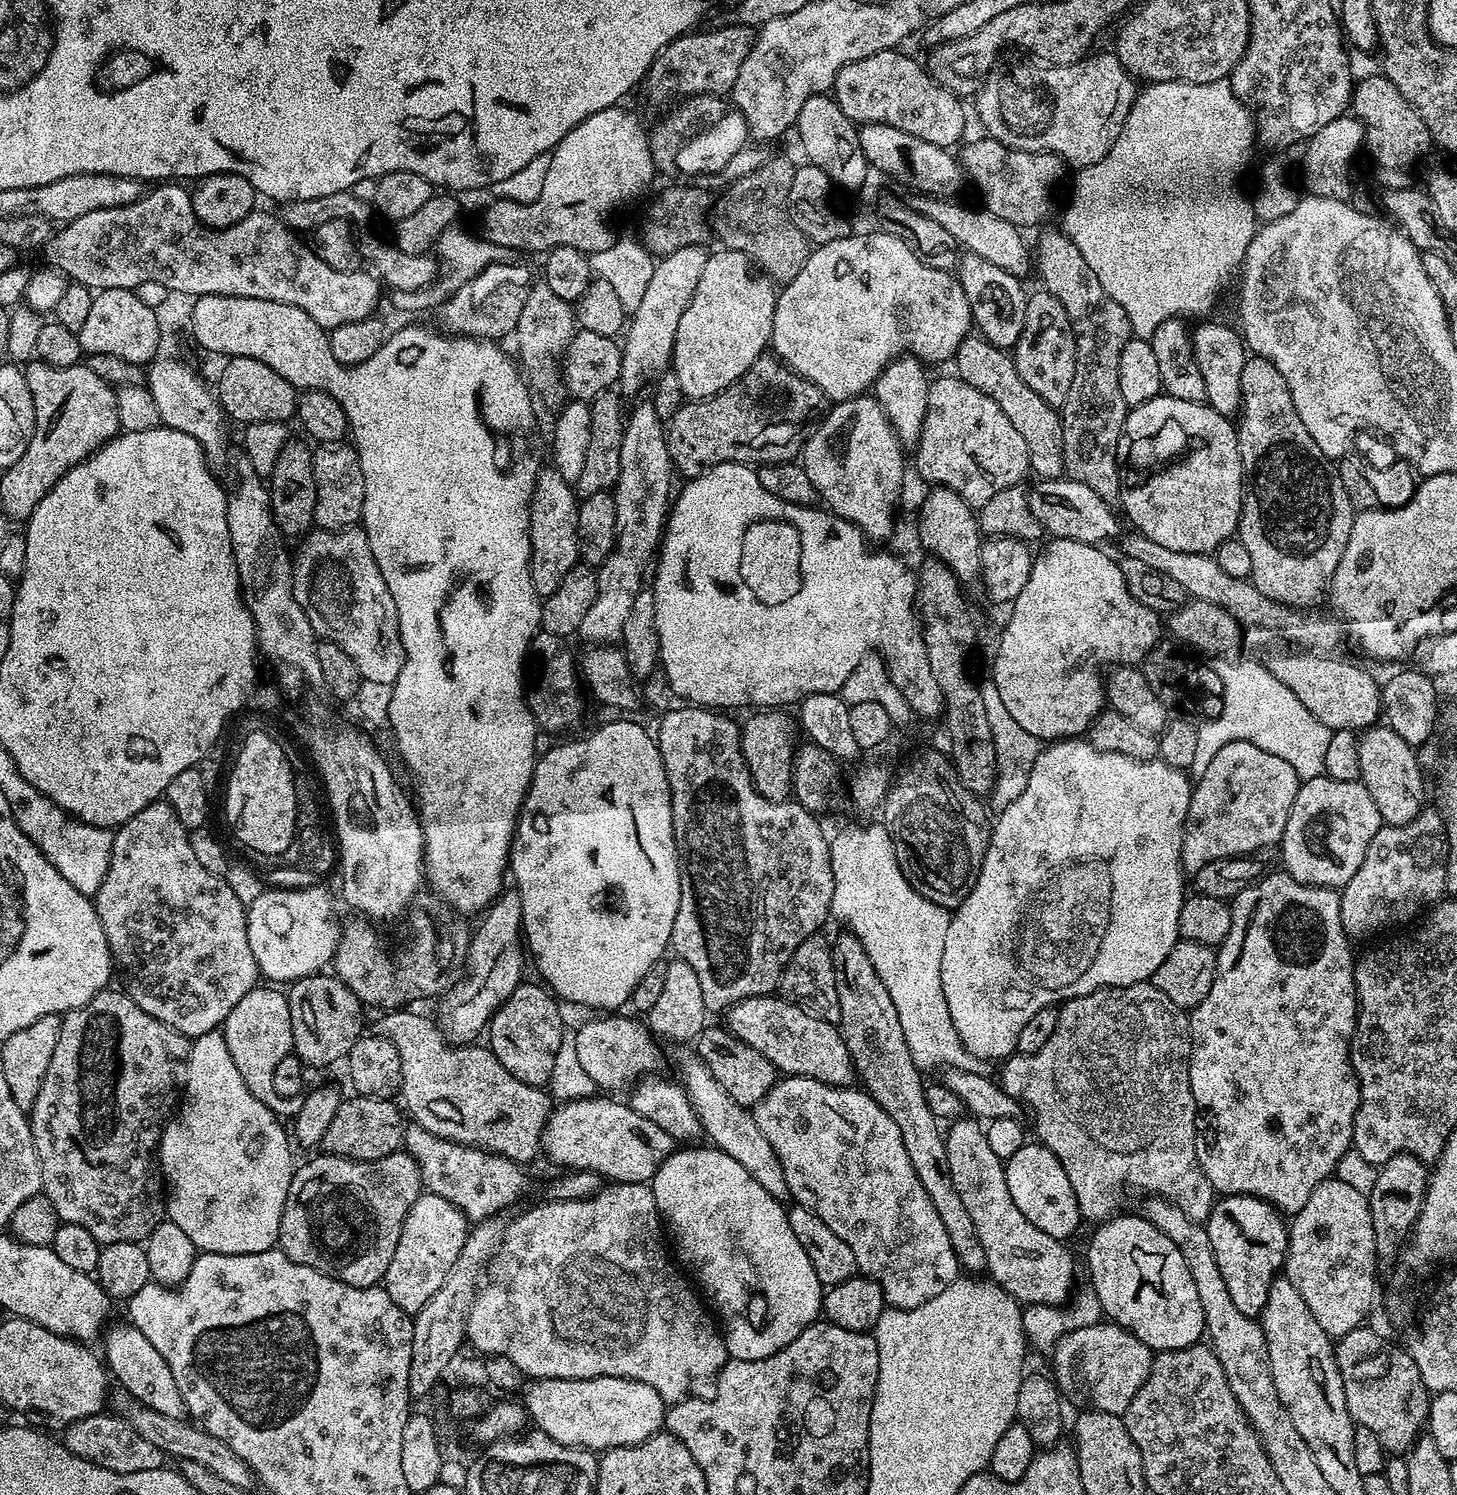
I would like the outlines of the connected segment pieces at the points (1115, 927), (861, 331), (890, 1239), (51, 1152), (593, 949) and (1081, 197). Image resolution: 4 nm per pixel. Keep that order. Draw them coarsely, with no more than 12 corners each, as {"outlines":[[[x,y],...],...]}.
{"outlines":[[[1041,747],[951,913],[942,990],[1003,1062],[1180,939],[1185,769]],[[873,230],[813,247],[770,348],[829,401],[973,328],[951,271]],[[785,1075],[750,1108],[788,1195],[882,1286],[962,1269],[894,1118]],[[123,990],[60,1021],[42,1194],[101,1246],[166,1216],[189,1037]],[[612,720],[537,759],[512,837],[561,1001],[665,959],[680,855],[660,749]],[[1229,81],[1148,84],[1062,231],[1133,337],[1258,227]]]}

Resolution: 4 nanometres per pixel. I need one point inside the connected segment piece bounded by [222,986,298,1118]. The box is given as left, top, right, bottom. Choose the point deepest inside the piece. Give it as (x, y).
(257, 1031)

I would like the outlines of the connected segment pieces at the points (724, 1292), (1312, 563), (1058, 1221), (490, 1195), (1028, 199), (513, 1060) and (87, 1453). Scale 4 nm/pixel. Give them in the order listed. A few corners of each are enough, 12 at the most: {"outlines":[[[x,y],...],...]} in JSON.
{"outlines":[[[677,1147],[650,1182],[733,1360],[821,1319],[826,1288],[730,1154]],[[1242,366],[1238,538],[1252,584],[1311,609],[1354,509],[1290,386]],[[1039,1142],[1006,1160],[1010,1198],[1062,1241],[1082,1224],[1062,1162]],[[409,1123],[421,1185],[472,1222],[504,1214],[525,1169]],[[965,143],[960,167],[983,207],[1043,225],[1060,157]],[[521,982],[486,1027],[498,1062],[549,1083],[566,1029],[557,997]],[[115,1414],[87,1416],[62,1442],[118,1474],[165,1467],[158,1446]]]}

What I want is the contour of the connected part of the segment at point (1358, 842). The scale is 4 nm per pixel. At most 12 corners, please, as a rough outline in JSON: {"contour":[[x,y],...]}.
{"contour":[[1360,780],[1303,781],[1283,871],[1343,889],[1381,826]]}

